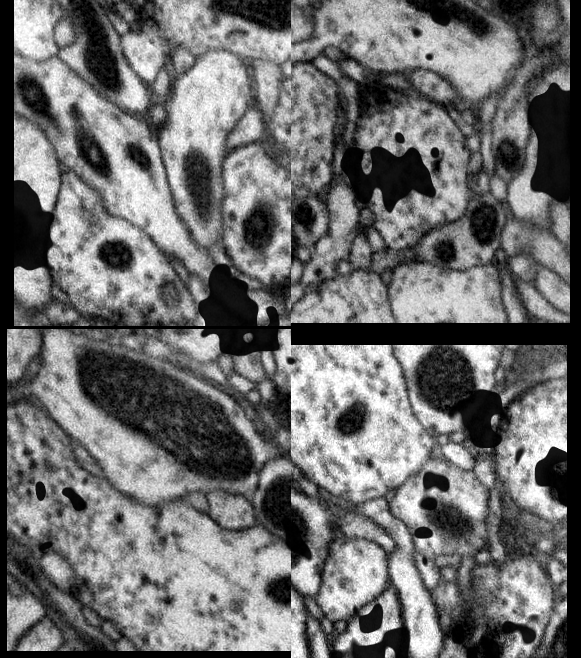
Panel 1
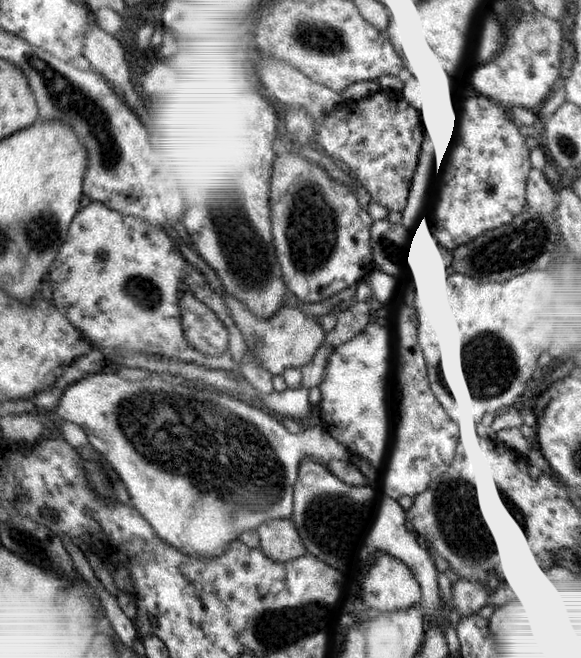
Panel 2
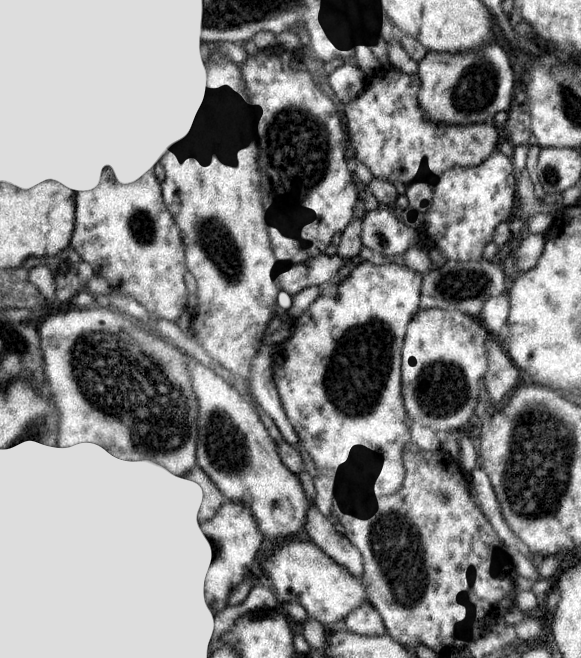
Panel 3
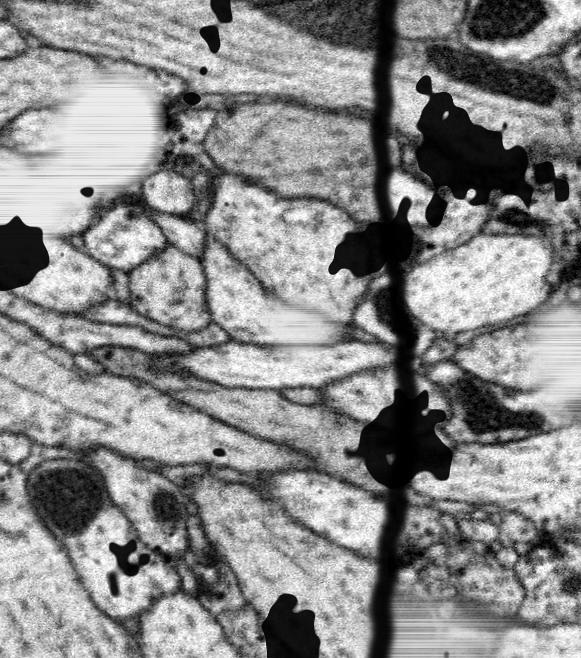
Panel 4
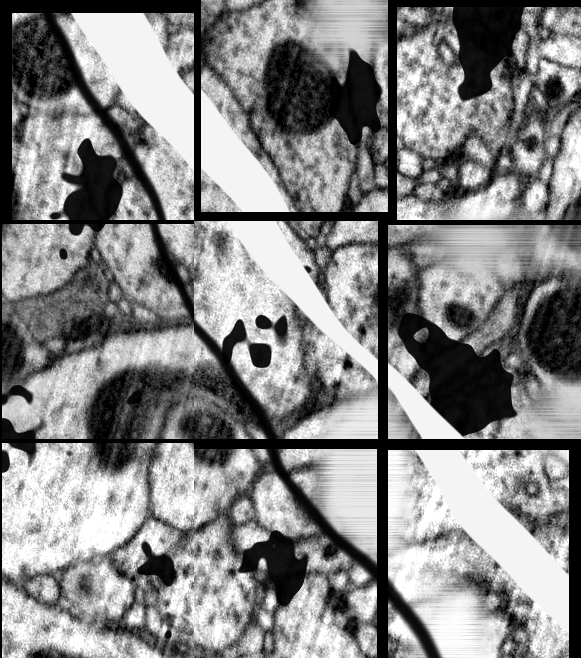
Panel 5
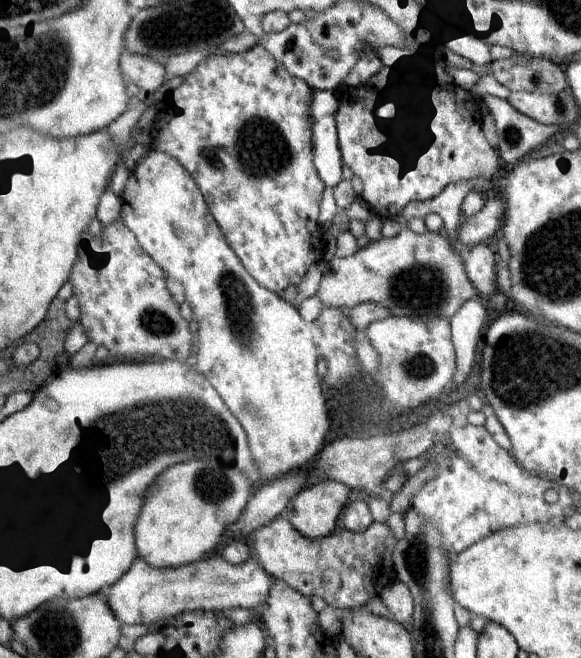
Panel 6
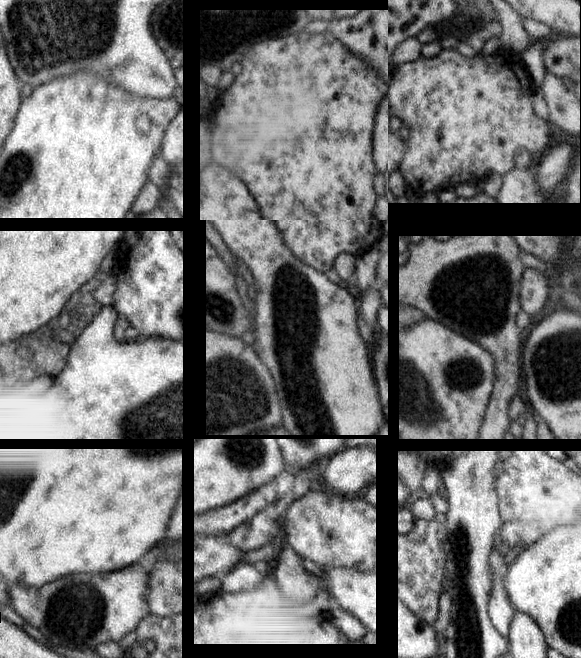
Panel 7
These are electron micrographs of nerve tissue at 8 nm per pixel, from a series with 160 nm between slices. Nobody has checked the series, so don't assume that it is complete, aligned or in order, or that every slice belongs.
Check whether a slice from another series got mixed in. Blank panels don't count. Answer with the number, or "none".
4

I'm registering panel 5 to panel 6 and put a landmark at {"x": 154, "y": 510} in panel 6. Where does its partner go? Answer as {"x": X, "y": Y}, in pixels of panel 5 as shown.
{"x": 180, "y": 462}

